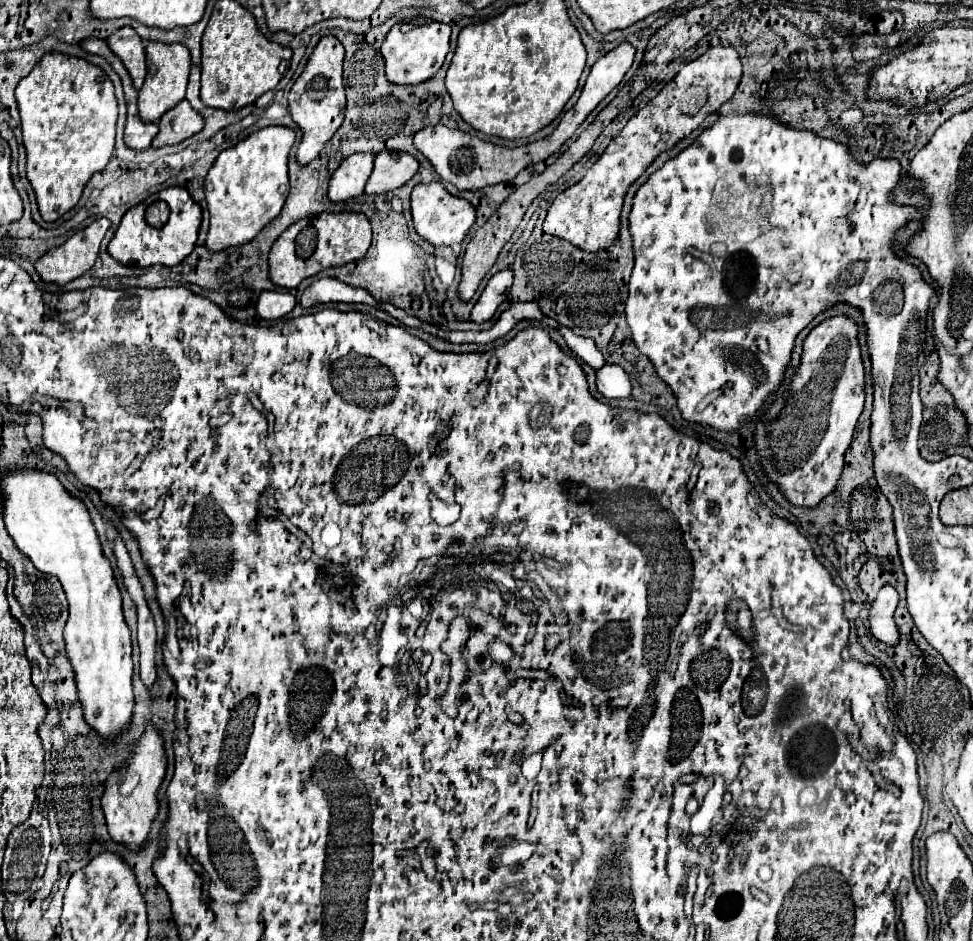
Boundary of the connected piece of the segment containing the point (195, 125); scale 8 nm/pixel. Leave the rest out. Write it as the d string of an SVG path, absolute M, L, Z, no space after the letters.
M182 100L160 118L158 126L160 126L160 132L152 140L154 148L172 146L198 134L204 128L204 118L194 108L190 108L188 100Z

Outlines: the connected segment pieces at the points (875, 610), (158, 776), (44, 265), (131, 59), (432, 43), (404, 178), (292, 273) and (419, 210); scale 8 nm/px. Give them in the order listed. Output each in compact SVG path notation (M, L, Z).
M886 584L878 592L874 604L870 606L870 614L868 614L870 634L890 648L894 648L900 642L900 632L894 622L896 604L898 604L898 592L890 584Z
M148 726L136 744L134 756L128 766L120 772L112 772L102 796L102 810L110 838L124 844L132 852L142 852L150 842L152 822L158 814L158 788L166 774L166 754L162 748L162 736L154 726Z
M98 218L84 230L76 232L66 244L52 248L36 260L36 272L44 282L58 282L60 286L88 272L100 250L100 242L110 228L108 218Z
M120 28L116 34L118 38L108 38L108 46L124 62L132 76L134 88L140 90L146 76L146 52L142 38L134 32L134 28Z
M414 18L410 32L400 32L400 26L394 26L382 44L382 56L386 60L386 78L392 84L422 84L430 80L450 50L450 26L444 22L434 22L426 18Z
M378 152L374 158L374 170L366 182L366 194L386 194L404 186L418 172L418 160L406 152Z
M322 212L312 218L302 218L292 224L272 246L268 264L270 264L270 280L276 286L294 290L304 278L318 274L324 268L344 266L358 258L364 258L372 242L370 222L362 214L340 212L330 214Z
M420 182L414 186L412 196L410 196L410 208L412 208L412 222L416 232L430 244L434 246L450 246L450 244L460 244L472 224L476 222L476 210L470 202L464 198L452 196L440 182Z

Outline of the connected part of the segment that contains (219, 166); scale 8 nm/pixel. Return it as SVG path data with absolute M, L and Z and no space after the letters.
M268 126L250 134L240 144L224 150L208 170L204 192L210 210L206 248L220 252L242 246L268 226L282 210L288 196L288 154L296 134L284 126Z

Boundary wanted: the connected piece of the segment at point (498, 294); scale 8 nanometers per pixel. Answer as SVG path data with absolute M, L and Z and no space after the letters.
M502 270L498 274L494 274L488 280L488 284L486 284L482 296L478 298L476 306L472 308L470 320L476 322L476 324L482 324L482 322L490 320L494 316L496 308L508 298L510 286L512 286L512 272L510 270Z

